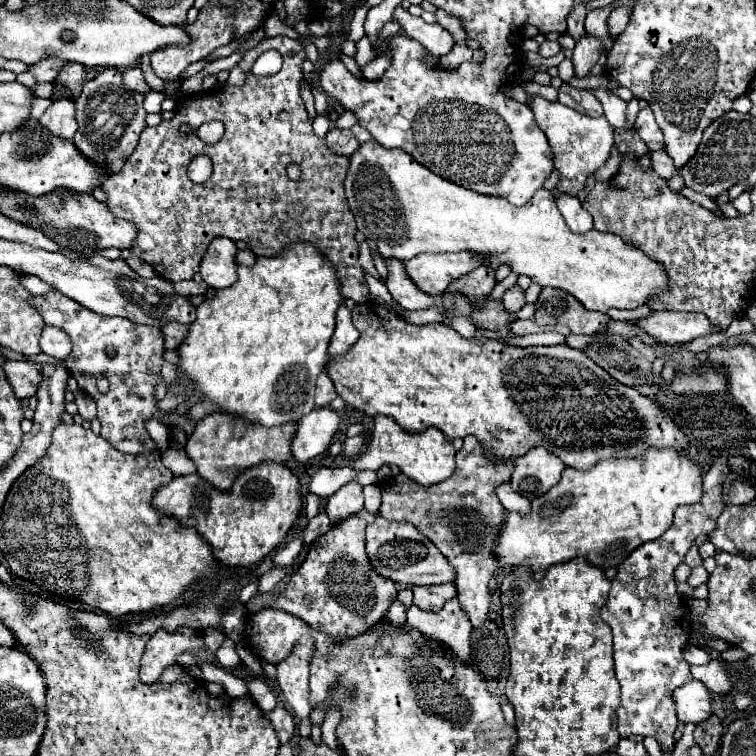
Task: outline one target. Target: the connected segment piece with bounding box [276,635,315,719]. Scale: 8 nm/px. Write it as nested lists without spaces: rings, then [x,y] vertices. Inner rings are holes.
[[[303,635],[290,657],[280,661],[276,667],[276,679],[282,687],[282,693],[296,713],[304,719],[310,715],[309,663],[314,654],[314,644],[309,635]]]

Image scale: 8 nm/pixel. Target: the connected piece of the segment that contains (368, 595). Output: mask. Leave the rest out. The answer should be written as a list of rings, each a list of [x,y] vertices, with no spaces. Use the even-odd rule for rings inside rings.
[[[356,515],[340,521],[334,531],[332,531],[332,539],[328,539],[326,545],[320,545],[320,541],[312,543],[306,561],[300,565],[300,569],[292,575],[286,591],[282,591],[282,595],[276,599],[272,593],[266,595],[256,595],[254,599],[248,601],[248,611],[256,613],[264,607],[276,607],[282,611],[288,611],[290,615],[306,621],[312,629],[330,635],[334,641],[346,641],[352,639],[368,629],[372,629],[374,625],[378,625],[384,615],[388,613],[392,601],[396,599],[396,583],[380,577],[370,565],[368,565],[368,557],[364,553],[364,529],[366,529],[366,521],[358,519]]]

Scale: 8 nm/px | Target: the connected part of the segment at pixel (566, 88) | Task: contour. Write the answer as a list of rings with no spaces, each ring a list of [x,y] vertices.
[[[562,85],[560,87],[560,95],[558,95],[558,101],[578,113],[584,113],[584,115],[594,115],[594,117],[600,117],[602,115],[602,105],[600,101],[586,89],[574,89],[570,85]]]

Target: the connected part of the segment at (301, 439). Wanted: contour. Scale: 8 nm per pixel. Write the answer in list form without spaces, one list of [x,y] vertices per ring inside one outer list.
[[[318,407],[308,413],[308,417],[302,417],[298,423],[300,427],[292,439],[292,453],[294,459],[308,461],[330,447],[340,419],[330,407]]]

